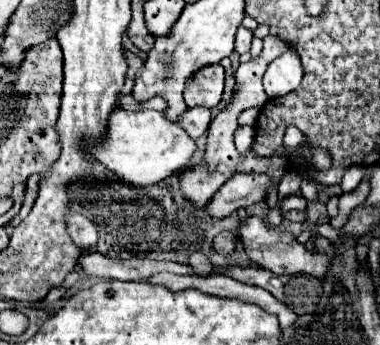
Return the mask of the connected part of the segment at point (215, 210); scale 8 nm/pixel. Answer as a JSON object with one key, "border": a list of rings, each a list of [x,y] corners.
{"border":[[[235,173],[211,197],[207,205],[207,213],[213,219],[223,219],[241,207],[249,207],[253,203],[265,201],[265,189],[271,185],[271,181],[273,179],[263,173],[251,173],[251,175]]]}

